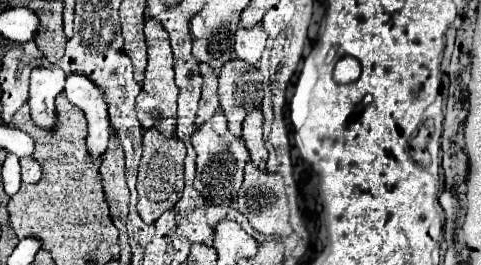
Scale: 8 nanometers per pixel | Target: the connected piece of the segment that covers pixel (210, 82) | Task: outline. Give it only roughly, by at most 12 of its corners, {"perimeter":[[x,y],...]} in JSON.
{"perimeter":[[201,64],[203,92],[197,126],[219,110],[217,72]]}

